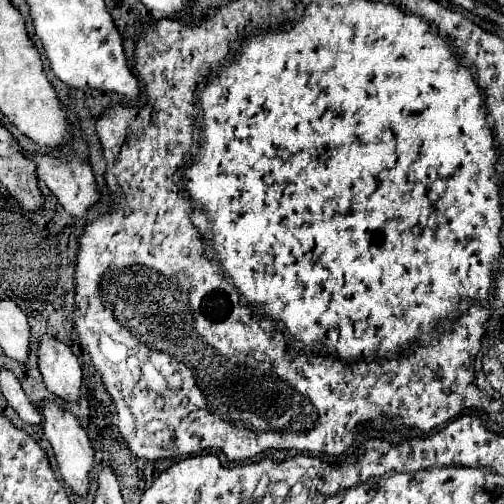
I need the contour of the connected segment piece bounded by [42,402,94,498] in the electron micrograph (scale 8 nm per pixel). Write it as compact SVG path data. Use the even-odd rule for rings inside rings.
M44 402L42 404L42 416L44 416L44 422L42 422L44 434L46 434L46 438L50 440L50 444L54 448L54 454L56 454L56 460L58 460L60 474L62 474L64 482L72 488L72 492L76 496L84 498L90 490L90 470L94 468L94 448L90 444L88 434L84 432L84 428L78 424L78 420L68 410L60 408L54 402Z

